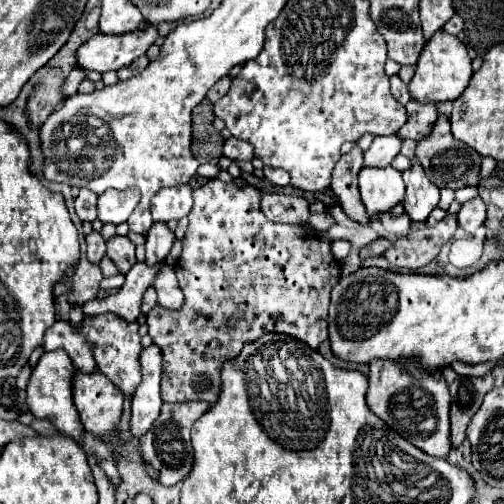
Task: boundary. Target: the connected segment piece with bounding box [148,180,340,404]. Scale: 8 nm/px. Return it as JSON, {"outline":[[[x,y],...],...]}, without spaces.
{"outline":[[[210,180],[204,186],[194,190],[194,206],[192,206],[192,210],[188,214],[190,226],[188,226],[186,236],[182,240],[182,256],[180,256],[180,260],[176,264],[178,282],[182,284],[182,292],[184,292],[184,306],[180,310],[154,306],[148,312],[148,334],[152,336],[154,344],[162,348],[162,354],[164,354],[164,370],[162,370],[162,398],[164,398],[164,402],[204,400],[204,402],[212,404],[218,398],[218,392],[220,392],[220,368],[222,368],[222,364],[226,360],[236,358],[246,340],[256,340],[266,332],[292,334],[294,338],[306,342],[314,350],[328,338],[326,318],[328,318],[328,306],[330,306],[330,290],[340,280],[340,264],[330,254],[330,244],[320,242],[322,232],[318,232],[314,228],[306,228],[306,226],[288,226],[288,224],[278,224],[278,222],[268,220],[264,216],[264,212],[260,210],[260,198],[262,198],[262,192],[258,188],[254,188],[254,186],[238,188],[236,184],[226,184],[226,182],[220,182],[220,180]]]}

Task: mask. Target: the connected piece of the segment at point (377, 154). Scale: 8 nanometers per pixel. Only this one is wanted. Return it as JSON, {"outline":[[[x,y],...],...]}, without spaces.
{"outline":[[[376,136],[368,152],[364,152],[364,166],[388,166],[400,150],[400,138]]]}

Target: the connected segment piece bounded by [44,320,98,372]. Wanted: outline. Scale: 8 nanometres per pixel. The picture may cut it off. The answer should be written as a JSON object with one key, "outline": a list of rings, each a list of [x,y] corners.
{"outline":[[[62,320],[54,322],[54,326],[50,326],[44,336],[44,350],[46,352],[58,350],[58,348],[66,350],[66,354],[70,356],[70,360],[74,362],[74,366],[78,370],[94,372],[98,368],[94,362],[90,344],[78,332],[74,332],[74,328],[68,322],[62,322]]]}

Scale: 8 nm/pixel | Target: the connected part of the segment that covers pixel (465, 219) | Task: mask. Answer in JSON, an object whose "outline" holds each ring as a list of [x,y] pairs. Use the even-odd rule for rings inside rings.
{"outline":[[[476,196],[476,198],[468,200],[468,202],[464,202],[460,212],[456,214],[456,218],[458,218],[458,226],[464,232],[474,234],[486,220],[486,204],[484,204],[484,200],[480,196]]]}

